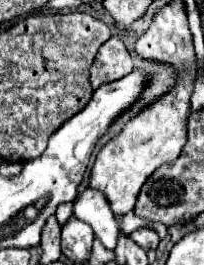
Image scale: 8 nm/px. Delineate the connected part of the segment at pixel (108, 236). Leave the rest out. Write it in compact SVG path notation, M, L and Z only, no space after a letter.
M85 187L73 201L73 215L77 219L81 219L83 223L91 225L95 237L107 249L115 249L119 229L115 225L115 219L113 219L111 207L107 205L107 199L99 191Z

